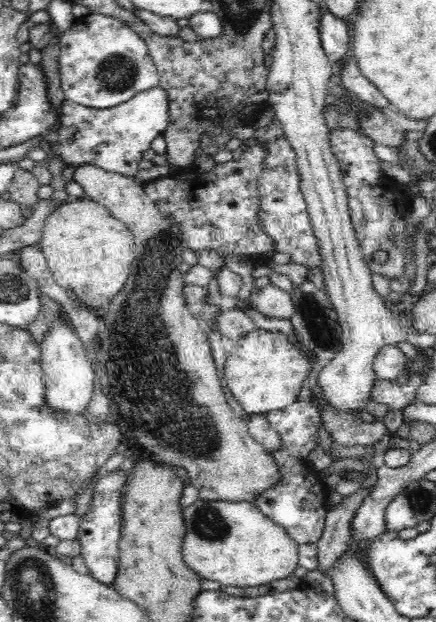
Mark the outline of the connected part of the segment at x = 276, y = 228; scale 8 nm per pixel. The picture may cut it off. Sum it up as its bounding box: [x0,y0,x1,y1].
[259,136,320,270]

